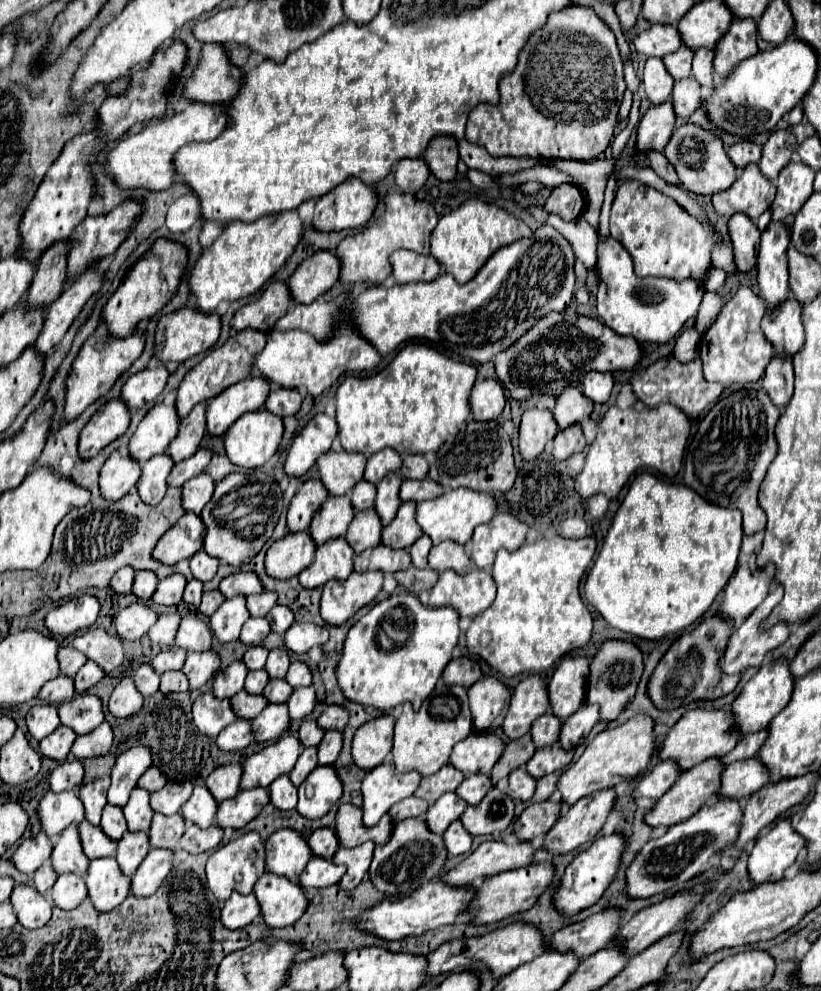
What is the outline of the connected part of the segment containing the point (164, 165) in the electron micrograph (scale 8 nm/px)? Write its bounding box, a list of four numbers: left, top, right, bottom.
[107,101,225,189]

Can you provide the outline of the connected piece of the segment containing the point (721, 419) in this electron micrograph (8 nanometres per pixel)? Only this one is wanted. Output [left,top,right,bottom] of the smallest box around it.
[685,389,779,535]

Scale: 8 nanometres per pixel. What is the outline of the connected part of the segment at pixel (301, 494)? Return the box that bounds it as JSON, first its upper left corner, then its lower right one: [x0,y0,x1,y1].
[287,479,329,531]

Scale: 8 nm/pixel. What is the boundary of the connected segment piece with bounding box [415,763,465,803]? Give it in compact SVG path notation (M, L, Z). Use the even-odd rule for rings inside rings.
M449 763L443 769L439 769L437 773L423 777L419 789L415 791L415 797L425 799L427 803L435 803L443 793L455 791L463 779L465 779L465 775L459 773L459 769L453 769L453 765Z

